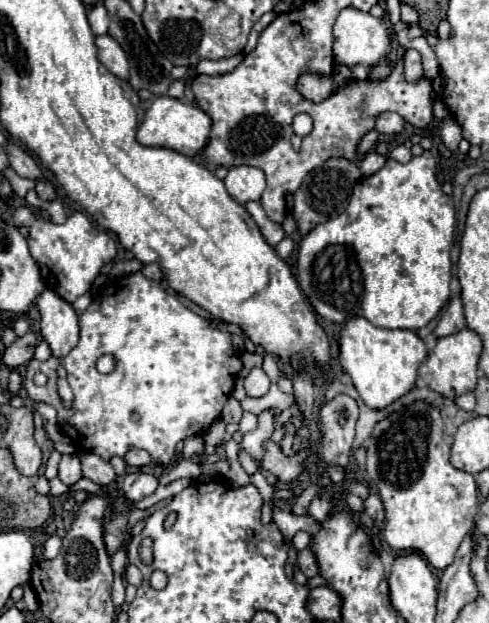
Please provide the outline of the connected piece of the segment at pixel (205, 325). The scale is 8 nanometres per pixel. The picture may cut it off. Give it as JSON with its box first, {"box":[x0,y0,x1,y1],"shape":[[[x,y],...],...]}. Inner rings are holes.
{"box":[24,272,242,466],"shape":[[[142,272],[112,280],[108,286],[112,288],[102,290],[90,308],[80,316],[80,342],[76,348],[64,360],[30,360],[26,366],[24,386],[34,402],[52,404],[58,410],[58,424],[62,432],[76,444],[76,448],[110,460],[112,456],[124,456],[132,446],[136,446],[146,450],[152,460],[156,460],[156,466],[166,466],[180,440],[188,438],[194,428],[198,428],[196,434],[202,434],[214,420],[220,418],[220,412],[232,394],[236,376],[242,370],[242,360],[232,348],[228,332],[212,328],[206,318],[188,310],[158,282],[142,276]],[[104,354],[116,356],[116,368],[110,374],[98,374],[96,370],[96,360]],[[58,364],[66,368],[70,388],[74,390],[72,408],[64,408],[60,404],[54,388]],[[36,372],[44,372],[48,376],[44,386],[34,386],[32,376]]]}

